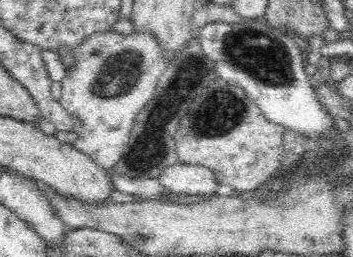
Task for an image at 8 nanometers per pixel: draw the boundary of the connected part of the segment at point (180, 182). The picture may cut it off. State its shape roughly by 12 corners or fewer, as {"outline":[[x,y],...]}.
{"outline":[[195,164],[167,167],[158,180],[179,195],[213,195],[211,169]]}

